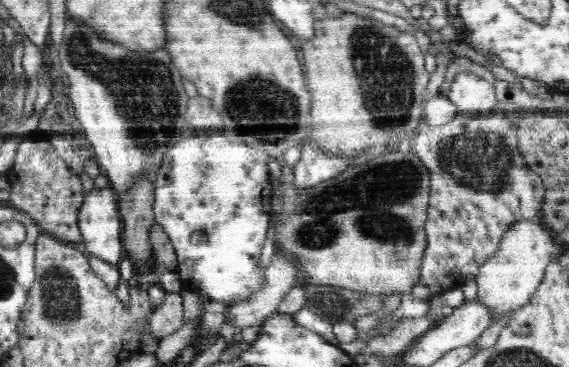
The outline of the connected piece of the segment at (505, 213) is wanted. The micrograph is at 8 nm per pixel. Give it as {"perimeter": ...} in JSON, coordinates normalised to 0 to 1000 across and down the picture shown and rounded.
{"perimeter":[[[875,286],[872,294],[854,305],[854,311],[826,313],[801,305],[798,327],[787,332],[787,338],[773,338],[766,343],[749,338],[738,346],[736,362],[728,379],[728,409],[735,414],[735,425],[738,425],[736,433],[756,471],[750,597],[745,613],[752,665],[749,668],[738,722],[735,768],[722,785],[724,812],[731,812],[731,817],[750,817],[761,804],[772,807],[780,801],[780,796],[787,796],[787,790],[798,790],[798,785],[815,779],[821,755],[835,755],[840,747],[844,725],[856,711],[856,703],[861,703],[868,687],[872,687],[875,668],[882,659],[886,638],[896,627],[896,616],[916,599],[938,599],[947,586],[953,545],[956,545],[958,512],[953,501],[953,488],[946,474],[935,469],[935,463],[924,452],[924,433],[921,433],[921,422],[917,422],[917,411],[914,411],[914,401],[910,401],[910,357],[907,357],[907,346],[903,346],[900,330],[896,330],[891,311],[893,300],[895,297]]]}

